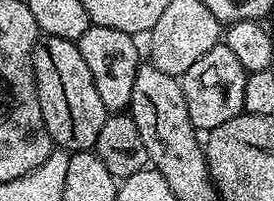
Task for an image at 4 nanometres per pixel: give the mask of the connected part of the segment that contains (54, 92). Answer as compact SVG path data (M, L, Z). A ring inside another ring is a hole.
M39 35L34 43L32 66L36 74L36 90L40 98L40 114L44 114L44 126L48 130L51 141L59 149L71 152L89 152L93 149L96 138L100 138L100 129L107 118L104 102L100 102L100 94L96 91L96 82L92 82L92 74L88 71L88 62L84 62L84 54L80 54L77 43L55 36Z

